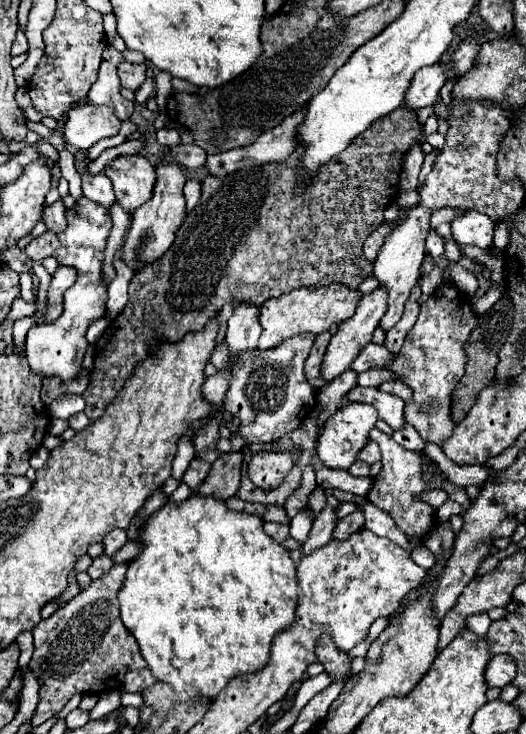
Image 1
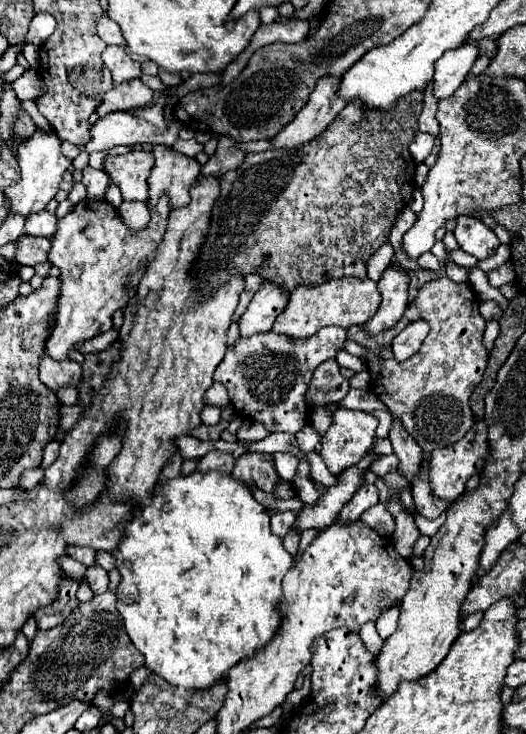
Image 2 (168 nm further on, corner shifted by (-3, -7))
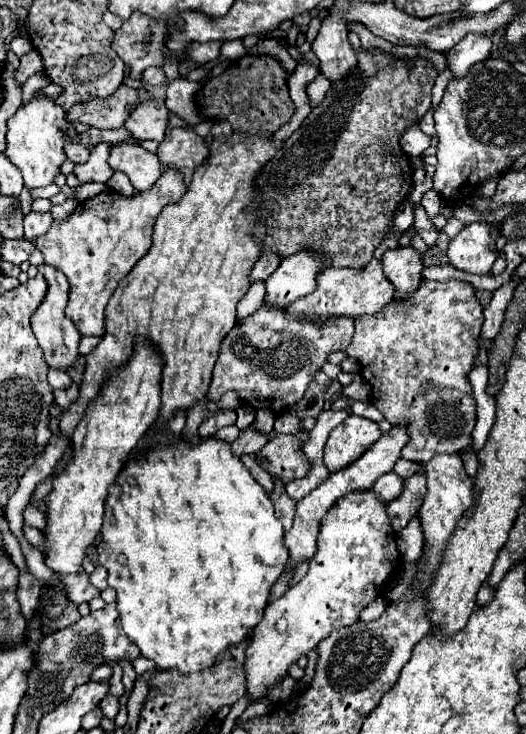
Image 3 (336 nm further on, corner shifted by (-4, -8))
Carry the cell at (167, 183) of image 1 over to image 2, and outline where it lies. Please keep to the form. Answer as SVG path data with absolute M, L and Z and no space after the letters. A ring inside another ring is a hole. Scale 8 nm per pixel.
M157 145L153 149L155 167L149 175L149 207L153 207L161 193L171 197L171 209L185 207L189 203L189 187L201 173L201 165L195 157L187 157L173 147Z

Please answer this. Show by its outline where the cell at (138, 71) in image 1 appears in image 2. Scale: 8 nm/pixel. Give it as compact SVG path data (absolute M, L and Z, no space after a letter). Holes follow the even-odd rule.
M131 79L127 83L113 87L111 91L107 91L107 95L103 95L101 105L97 107L97 115L103 117L113 111L147 107L151 105L151 99L153 99L153 91L145 83L141 83L141 79Z

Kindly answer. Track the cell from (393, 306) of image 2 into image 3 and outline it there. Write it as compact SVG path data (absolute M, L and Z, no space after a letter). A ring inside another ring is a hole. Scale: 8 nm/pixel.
M394 248L388 250L382 256L382 266L384 266L384 276L388 282L394 286L394 302L410 298L418 286L420 286L420 272L422 272L422 256L412 248Z

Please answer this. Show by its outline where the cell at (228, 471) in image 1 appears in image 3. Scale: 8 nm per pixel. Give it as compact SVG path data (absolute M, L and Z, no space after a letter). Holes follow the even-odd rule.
M276 436L258 454L256 462L282 484L306 476L308 460L302 452L302 444L292 436Z

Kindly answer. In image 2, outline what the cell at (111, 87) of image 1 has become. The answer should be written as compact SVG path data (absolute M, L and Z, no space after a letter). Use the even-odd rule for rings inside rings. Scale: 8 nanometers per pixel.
M109 45L103 51L103 61L111 69L115 85L119 85L127 79L141 77L141 63L135 63L131 59L131 55L125 51L125 47L121 47L121 45Z

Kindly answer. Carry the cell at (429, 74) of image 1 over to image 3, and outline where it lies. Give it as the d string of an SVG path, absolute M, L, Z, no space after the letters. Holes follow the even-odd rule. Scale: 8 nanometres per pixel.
M466 36L454 48L448 50L446 54L448 70L456 80L464 78L476 62L482 62L484 58L490 56L490 48L492 42L488 36Z

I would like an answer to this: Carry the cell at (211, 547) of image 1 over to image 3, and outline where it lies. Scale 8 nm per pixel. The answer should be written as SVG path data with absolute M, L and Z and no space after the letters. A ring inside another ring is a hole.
M202 438L200 444L196 446L176 440L176 444L160 446L148 456L130 460L126 468L118 474L116 482L108 488L106 514L104 514L104 524L102 524L102 542L98 544L98 554L100 554L98 562L108 570L108 584L118 594L116 604L118 604L118 612L120 612L122 628L126 636L140 648L142 656L154 660L158 668L176 668L182 674L194 674L194 672L202 672L214 666L230 646L236 646L248 640L248 636L252 634L252 628L262 620L264 608L270 602L272 586L276 584L278 576L284 572L288 564L288 548L284 546L284 530L282 530L280 520L276 520L274 516L270 496L250 476L242 460L230 454L230 444L214 440L214 438Z

